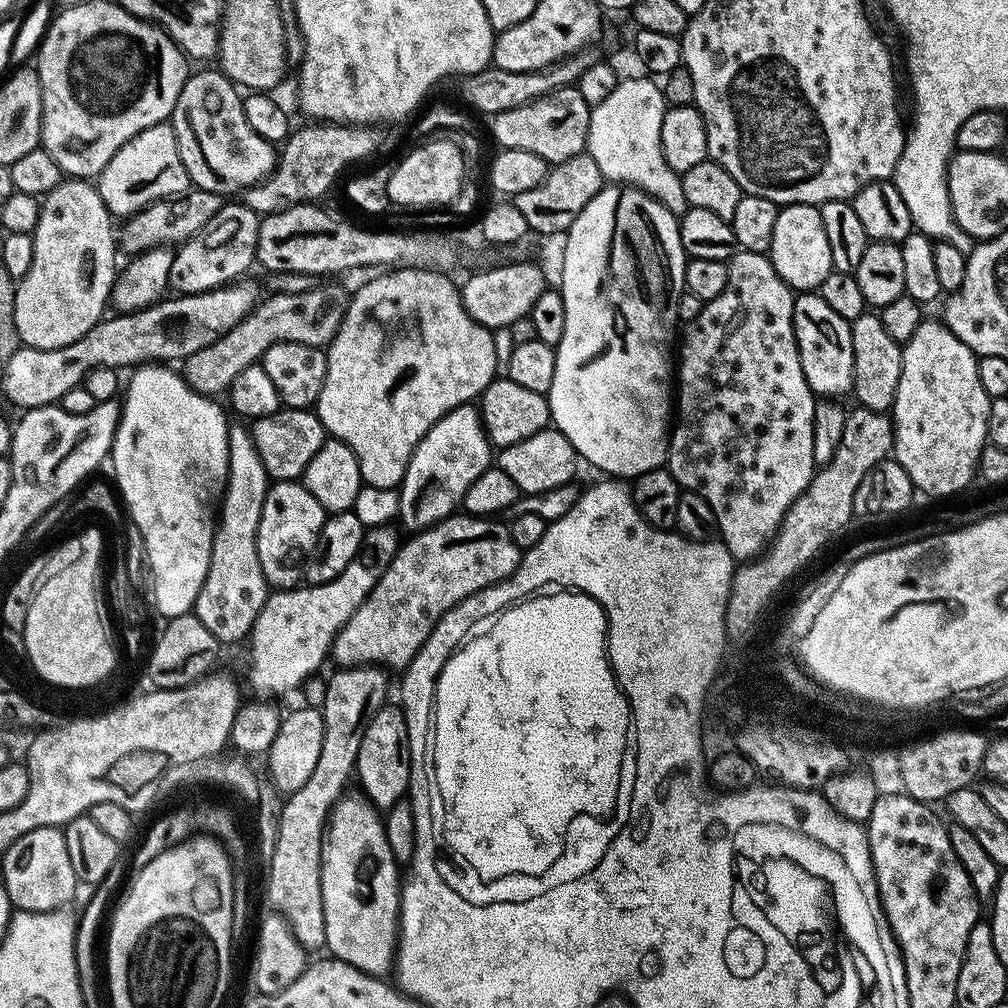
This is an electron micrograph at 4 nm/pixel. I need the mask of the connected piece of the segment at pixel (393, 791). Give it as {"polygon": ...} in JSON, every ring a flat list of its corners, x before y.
{"polygon":[[386,702,374,714,366,734,362,734,362,746,358,746,355,775,367,799,381,810,387,810,409,791,412,779,412,755,408,749,408,724,404,721,404,710,399,703]]}

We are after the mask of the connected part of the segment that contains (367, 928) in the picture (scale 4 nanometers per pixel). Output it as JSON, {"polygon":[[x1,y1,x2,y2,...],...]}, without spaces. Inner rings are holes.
{"polygon":[[348,804,344,816,328,817,320,851,324,944,335,959,353,964,363,972,384,974,393,967,398,952,401,869,390,850,390,842,386,842,383,819,379,815,368,816,369,805,364,804]]}

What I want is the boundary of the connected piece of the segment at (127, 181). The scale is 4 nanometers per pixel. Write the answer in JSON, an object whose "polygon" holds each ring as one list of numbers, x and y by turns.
{"polygon":[[171,123,155,124,142,130,130,142,126,142,110,158,98,177,98,191,102,202,113,217,131,217,157,200,179,197,190,188,188,171,178,154,176,135]]}

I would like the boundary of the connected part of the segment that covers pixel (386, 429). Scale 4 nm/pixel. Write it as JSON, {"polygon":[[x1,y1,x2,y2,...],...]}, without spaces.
{"polygon":[[396,268,389,276,376,276,368,280,351,297,348,313,344,316,342,326,336,332,331,344,327,345,328,369,324,385,320,387,320,397,316,399,314,411,324,423,325,433,329,437,342,440,348,445,355,463,360,469,361,481,369,488,396,488,404,480,408,460,413,448,419,440,432,428,436,421,443,418,449,411,475,401,484,389,497,379,496,363,494,362,494,338,492,332,479,324,464,308,464,298,459,287,448,281,449,277,441,272,430,272,424,268]]}

